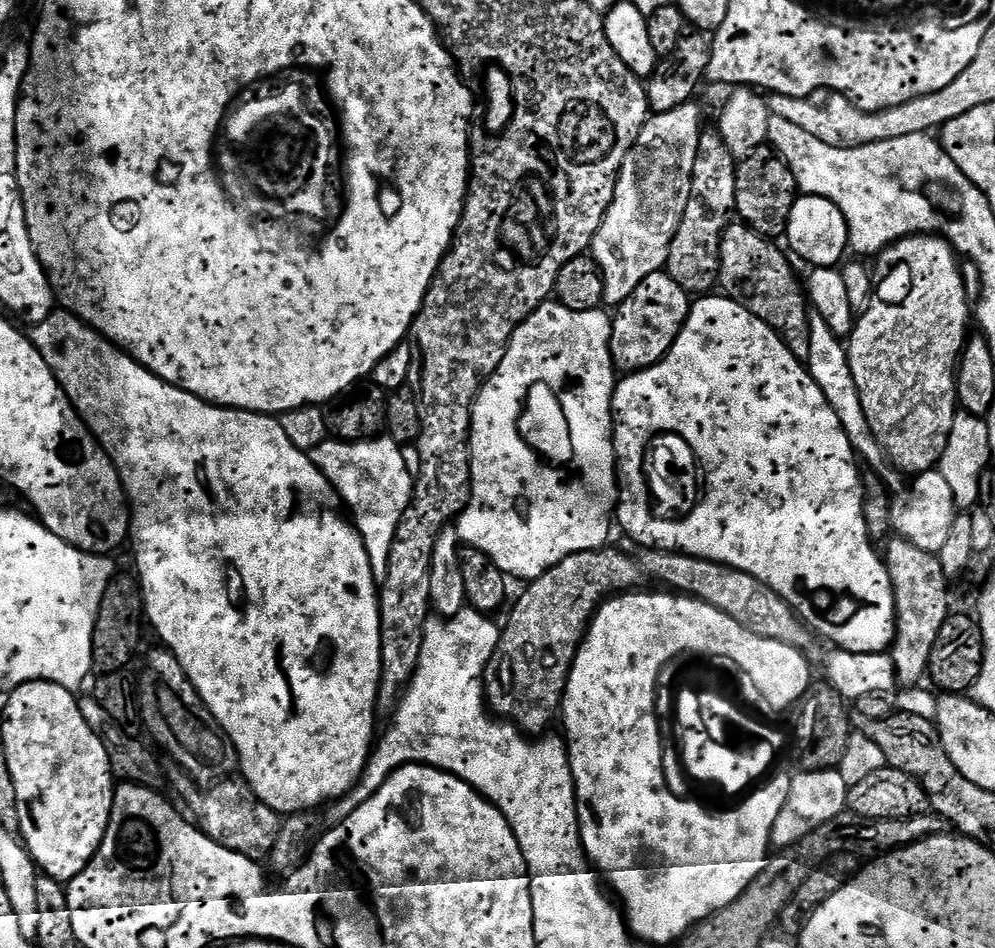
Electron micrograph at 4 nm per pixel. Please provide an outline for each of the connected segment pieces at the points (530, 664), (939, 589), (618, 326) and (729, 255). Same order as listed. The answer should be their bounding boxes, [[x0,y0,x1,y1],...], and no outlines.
[[486,546,642,734],[886,538,953,686],[612,270,693,373],[718,222,812,362]]

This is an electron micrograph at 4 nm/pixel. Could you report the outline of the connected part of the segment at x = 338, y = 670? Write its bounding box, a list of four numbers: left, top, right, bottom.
[30,314,384,814]

